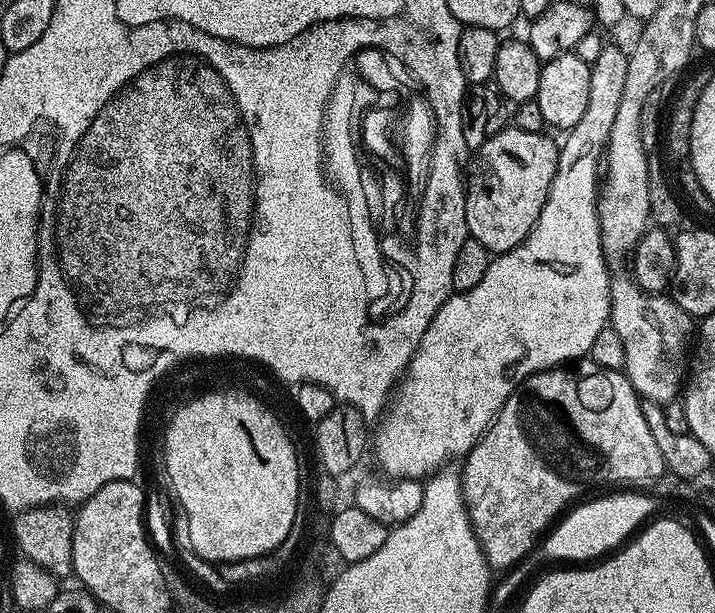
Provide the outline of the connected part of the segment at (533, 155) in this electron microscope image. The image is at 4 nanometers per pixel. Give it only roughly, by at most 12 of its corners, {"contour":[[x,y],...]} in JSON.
{"contour":[[509,126],[466,168],[468,235],[514,250],[546,206],[560,144]]}

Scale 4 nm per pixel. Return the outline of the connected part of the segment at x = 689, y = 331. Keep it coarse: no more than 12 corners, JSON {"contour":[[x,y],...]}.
{"contour":[[613,275],[610,326],[637,396],[681,395],[694,317]]}

